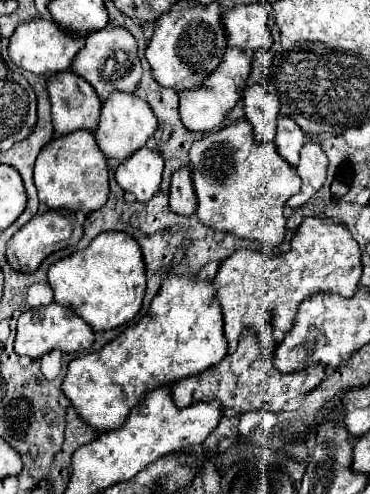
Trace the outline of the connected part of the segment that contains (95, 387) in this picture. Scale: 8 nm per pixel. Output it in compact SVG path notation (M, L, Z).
M175 271L167 275L145 317L129 325L103 349L75 357L69 363L61 389L77 413L91 427L109 431L125 421L145 391L217 365L227 355L227 339L215 291L213 279L205 279L203 271L195 277Z

